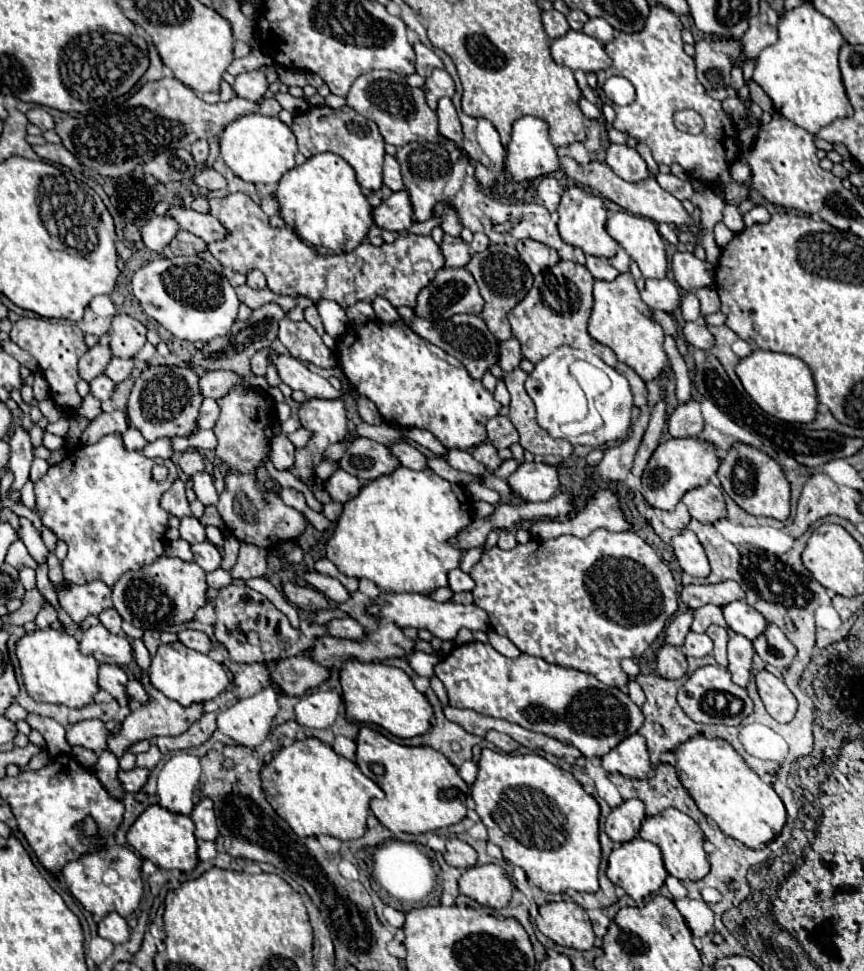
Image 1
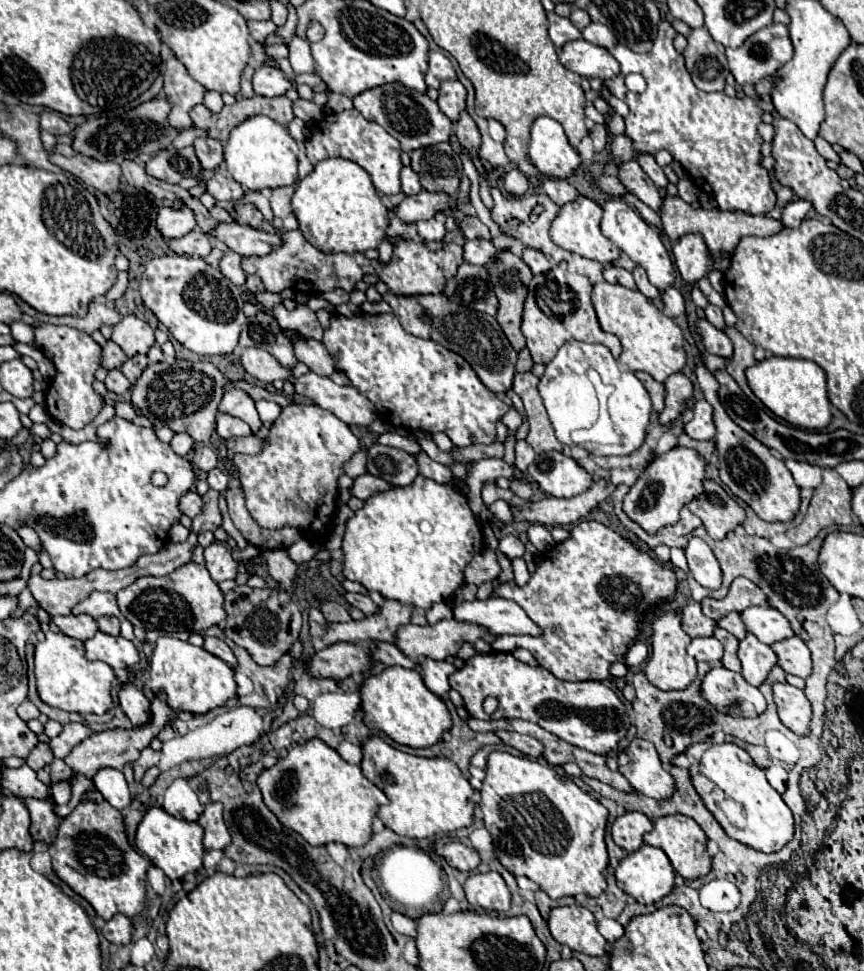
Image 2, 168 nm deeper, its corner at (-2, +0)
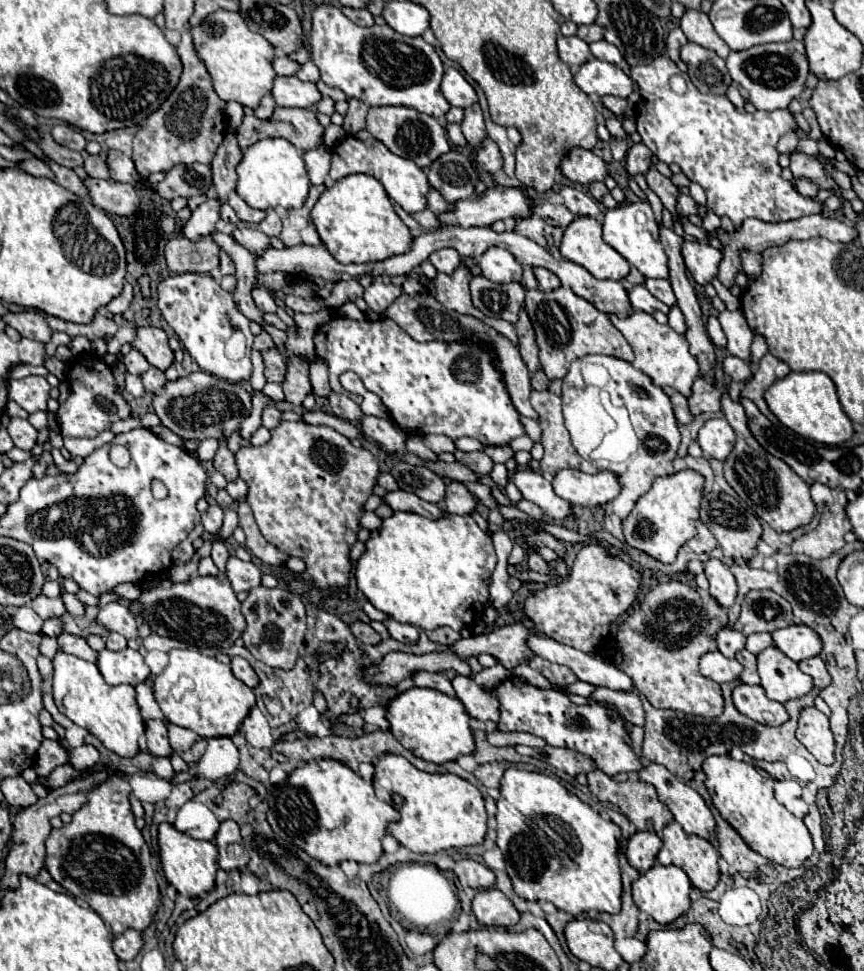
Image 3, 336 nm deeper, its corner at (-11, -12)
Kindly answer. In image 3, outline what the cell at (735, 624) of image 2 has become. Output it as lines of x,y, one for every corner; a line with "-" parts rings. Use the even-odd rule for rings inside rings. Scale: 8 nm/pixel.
751,634
751,636
747,636
745,648
747,648
749,652
753,652
753,654
759,654
761,650
769,648
771,644
773,644
771,634

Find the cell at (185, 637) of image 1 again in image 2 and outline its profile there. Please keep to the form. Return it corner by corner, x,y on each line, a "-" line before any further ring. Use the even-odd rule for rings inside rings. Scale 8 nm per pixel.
206,636
206,638
204,638
204,648
206,648
210,654
222,658
222,660
224,660
226,664
230,664
232,668
238,666
236,656
234,656
234,652
228,648
226,642
222,642
222,640
218,640
218,638
210,638
210,636

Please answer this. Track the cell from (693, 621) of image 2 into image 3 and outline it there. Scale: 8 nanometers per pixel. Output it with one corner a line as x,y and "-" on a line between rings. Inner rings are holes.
721,628
715,636
715,642
717,642
717,650
727,658
733,658
739,650
745,648
745,636
733,628

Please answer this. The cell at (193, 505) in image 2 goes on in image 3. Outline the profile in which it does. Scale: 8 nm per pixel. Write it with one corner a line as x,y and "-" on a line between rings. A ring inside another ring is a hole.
215,504
215,506
209,506
209,508
201,514
201,524
203,524
205,532
209,532
209,534
217,532
217,530
221,528
221,524
223,524
223,510
221,510
217,504

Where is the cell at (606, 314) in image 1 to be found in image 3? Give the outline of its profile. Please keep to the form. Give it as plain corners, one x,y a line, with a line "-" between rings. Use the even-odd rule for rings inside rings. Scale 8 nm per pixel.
633,310
627,318
619,318
615,314
609,314
611,324
625,336
625,340
631,344
635,352
633,366
647,374
651,382
657,382
657,386
671,386
679,390
683,396
691,394
691,384
699,376
697,360
689,352
689,344
685,336
677,334
669,324
659,324
651,314
643,310

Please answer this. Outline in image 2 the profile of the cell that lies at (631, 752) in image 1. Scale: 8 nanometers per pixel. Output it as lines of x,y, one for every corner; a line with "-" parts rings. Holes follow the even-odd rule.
634,738
618,756
618,770
640,794
646,794
654,800
668,800
676,790
674,778
662,768
658,752
648,740

